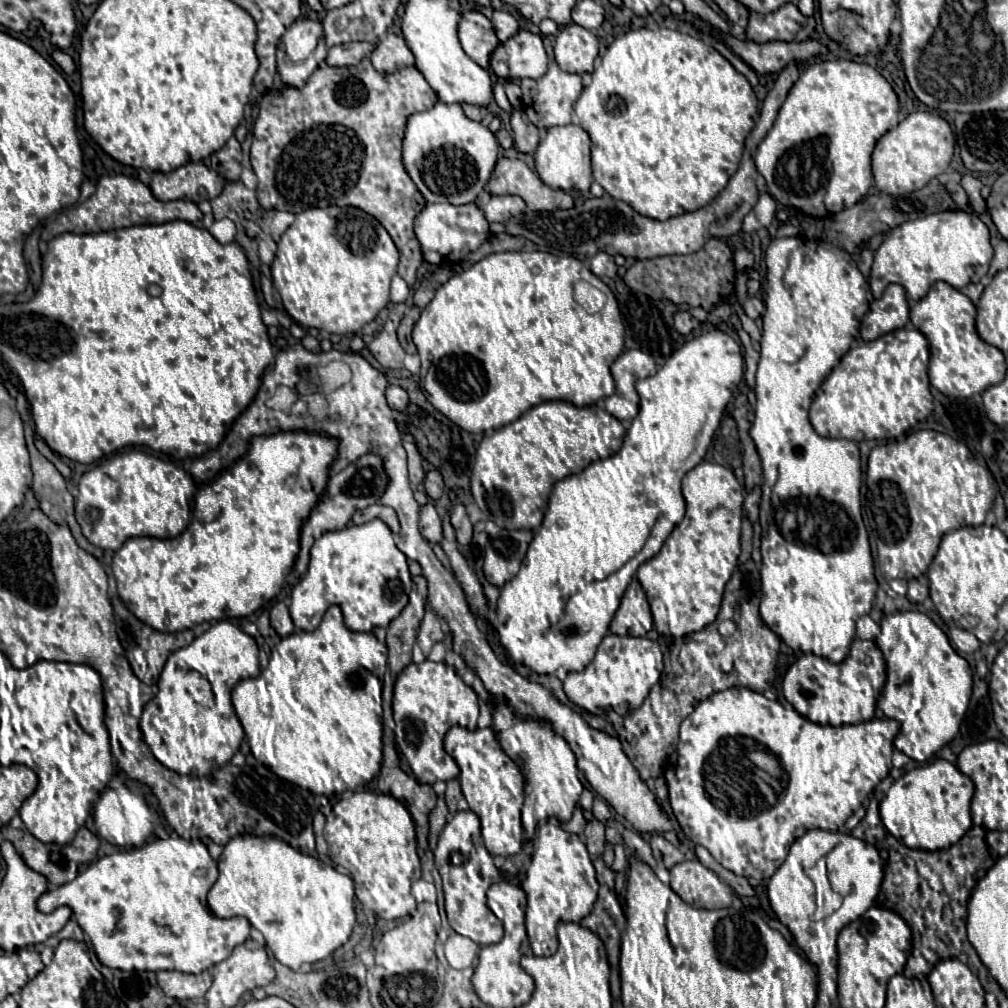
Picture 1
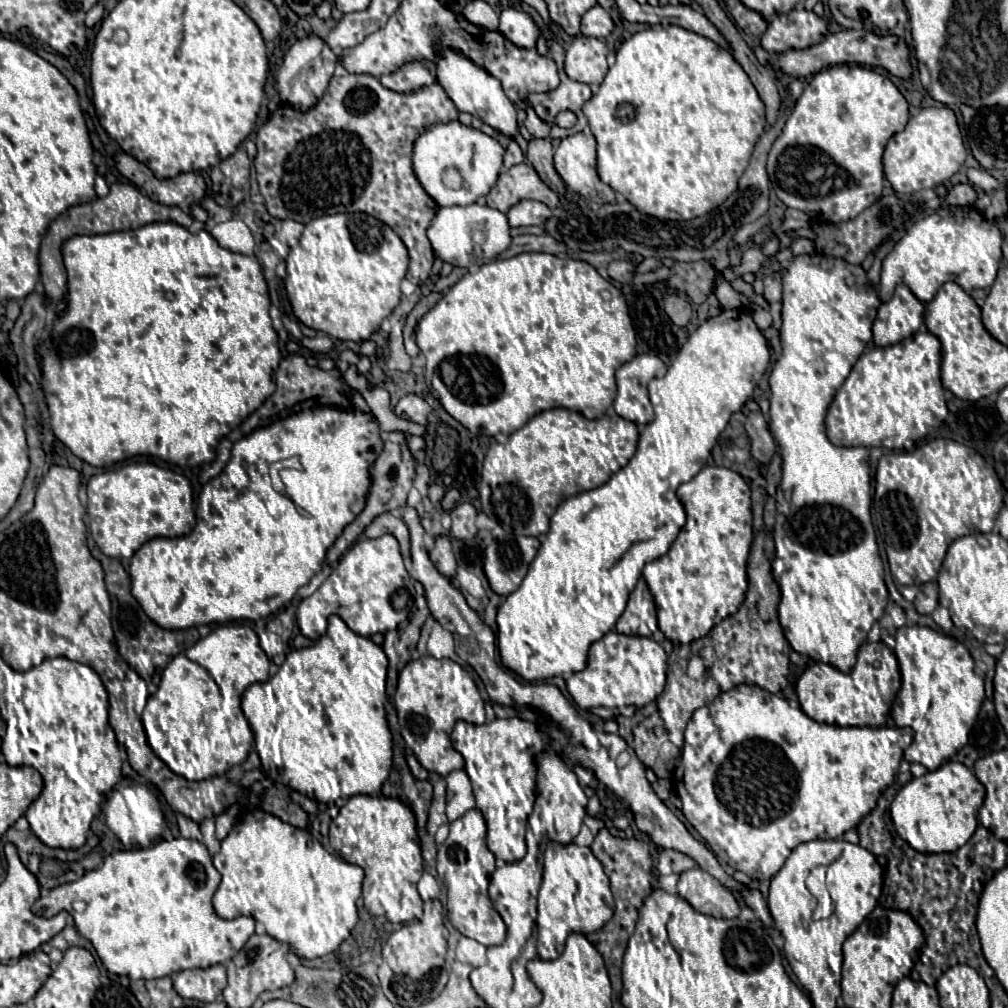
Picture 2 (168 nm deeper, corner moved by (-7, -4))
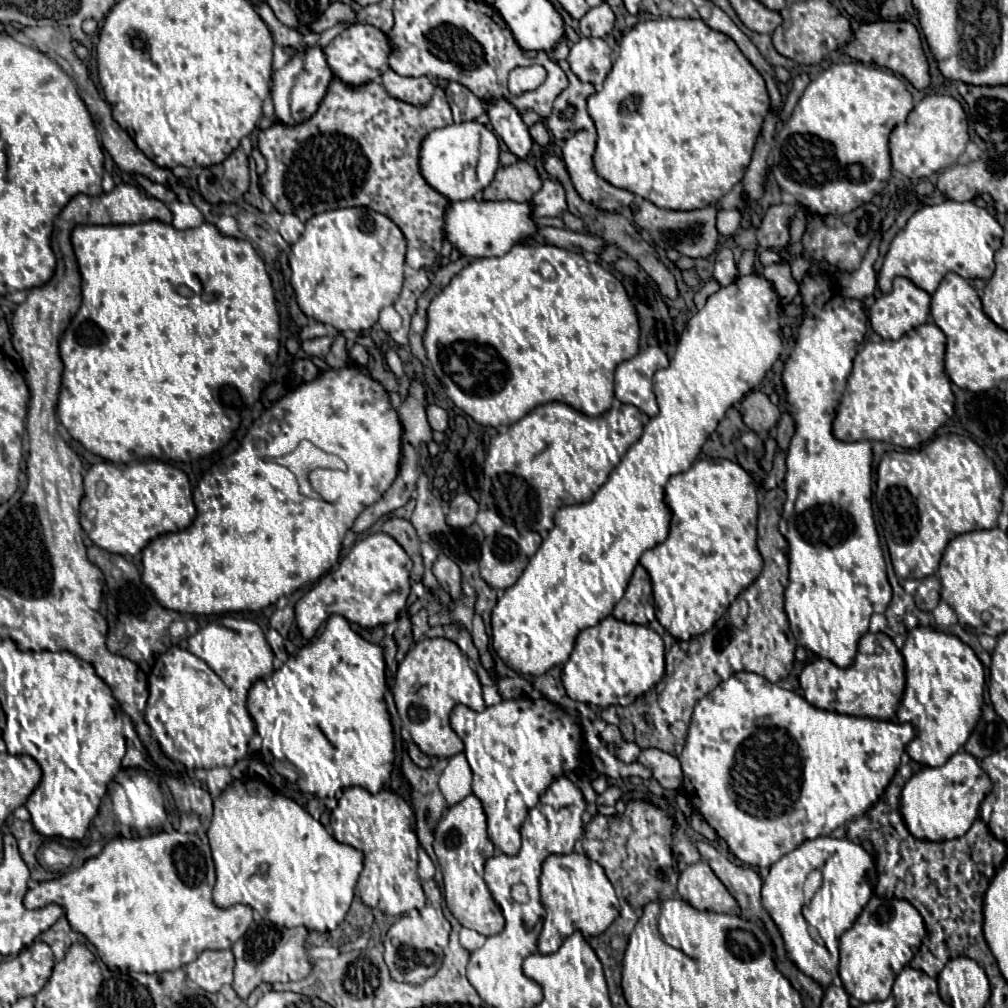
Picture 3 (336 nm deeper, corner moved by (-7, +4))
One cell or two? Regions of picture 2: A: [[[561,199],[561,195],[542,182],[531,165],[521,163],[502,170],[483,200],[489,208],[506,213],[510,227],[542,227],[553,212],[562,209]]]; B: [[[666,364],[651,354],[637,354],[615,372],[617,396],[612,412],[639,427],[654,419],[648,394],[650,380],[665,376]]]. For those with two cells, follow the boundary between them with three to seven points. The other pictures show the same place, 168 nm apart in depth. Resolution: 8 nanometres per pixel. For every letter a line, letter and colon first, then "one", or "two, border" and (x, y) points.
A: two, border (553, 211), (541, 201), (526, 198), (520, 199), (504, 212)
B: one

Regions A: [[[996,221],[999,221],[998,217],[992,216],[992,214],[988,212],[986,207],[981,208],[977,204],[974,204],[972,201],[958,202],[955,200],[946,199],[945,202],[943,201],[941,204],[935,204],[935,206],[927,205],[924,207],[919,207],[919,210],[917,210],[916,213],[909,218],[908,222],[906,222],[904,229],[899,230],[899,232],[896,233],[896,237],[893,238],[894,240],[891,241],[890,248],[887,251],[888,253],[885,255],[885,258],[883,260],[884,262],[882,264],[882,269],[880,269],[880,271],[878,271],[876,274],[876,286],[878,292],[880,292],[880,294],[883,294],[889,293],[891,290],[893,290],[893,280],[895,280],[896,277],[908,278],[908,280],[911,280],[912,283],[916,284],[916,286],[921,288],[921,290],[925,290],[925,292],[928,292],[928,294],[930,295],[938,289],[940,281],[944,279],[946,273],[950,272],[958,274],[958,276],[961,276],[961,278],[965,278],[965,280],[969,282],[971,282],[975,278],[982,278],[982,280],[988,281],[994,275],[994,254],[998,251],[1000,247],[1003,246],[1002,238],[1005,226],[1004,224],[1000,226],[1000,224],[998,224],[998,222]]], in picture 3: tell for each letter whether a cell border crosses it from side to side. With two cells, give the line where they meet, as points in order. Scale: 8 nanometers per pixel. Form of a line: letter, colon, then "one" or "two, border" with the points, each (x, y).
A: one

